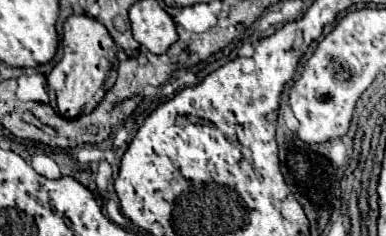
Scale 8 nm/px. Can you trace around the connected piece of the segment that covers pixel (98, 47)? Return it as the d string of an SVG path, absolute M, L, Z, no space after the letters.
M69 16L63 24L63 58L55 64L55 68L47 74L47 88L55 94L51 104L65 118L77 118L81 114L89 114L105 96L105 92L115 84L117 72L111 68L107 60L107 50L115 48L113 38L97 22L89 16Z

